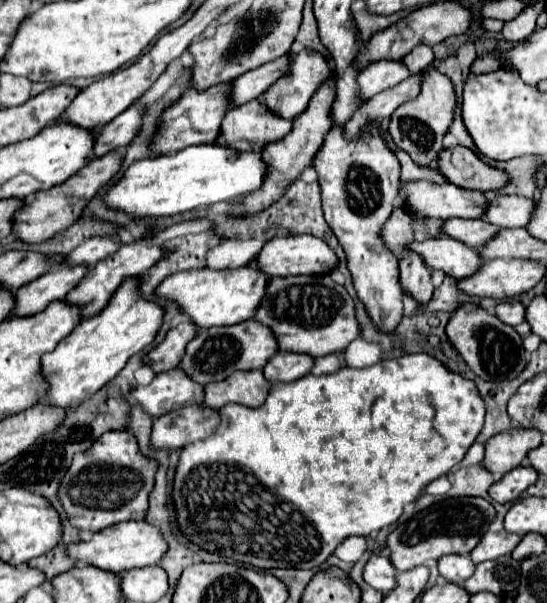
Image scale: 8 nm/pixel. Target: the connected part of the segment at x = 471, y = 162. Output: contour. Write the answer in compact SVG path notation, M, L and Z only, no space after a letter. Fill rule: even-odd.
M455 145L439 153L437 171L453 185L475 191L489 191L489 187L501 189L507 181L503 171L485 165L471 149Z

